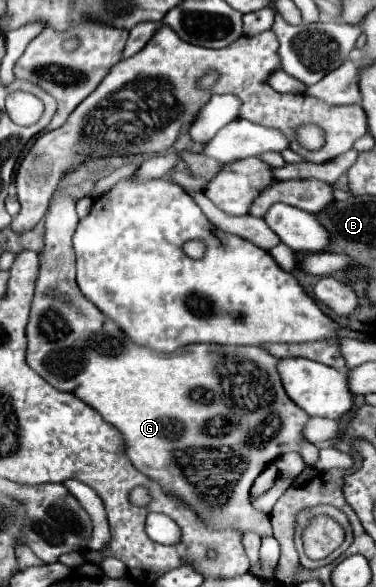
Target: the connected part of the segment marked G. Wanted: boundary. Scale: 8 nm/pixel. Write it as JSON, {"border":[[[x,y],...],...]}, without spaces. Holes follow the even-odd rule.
{"border":[[[67,194],[55,198],[45,216],[45,230],[49,230],[49,236],[45,236],[45,250],[39,254],[41,272],[27,326],[27,364],[51,386],[75,394],[121,430],[127,444],[125,452],[135,468],[155,480],[169,496],[187,504],[199,520],[213,528],[219,524],[233,524],[233,512],[237,508],[249,508],[249,488],[267,464],[283,452],[299,452],[299,444],[305,438],[313,444],[335,440],[341,434],[341,424],[327,418],[309,418],[309,414],[285,394],[277,372],[279,360],[265,348],[189,344],[189,348],[165,354],[131,342],[129,336],[87,300],[77,286],[76,255],[71,244],[77,222],[79,216],[73,198]],[[221,368],[225,368],[229,376],[229,402],[225,402],[225,372]]]}

